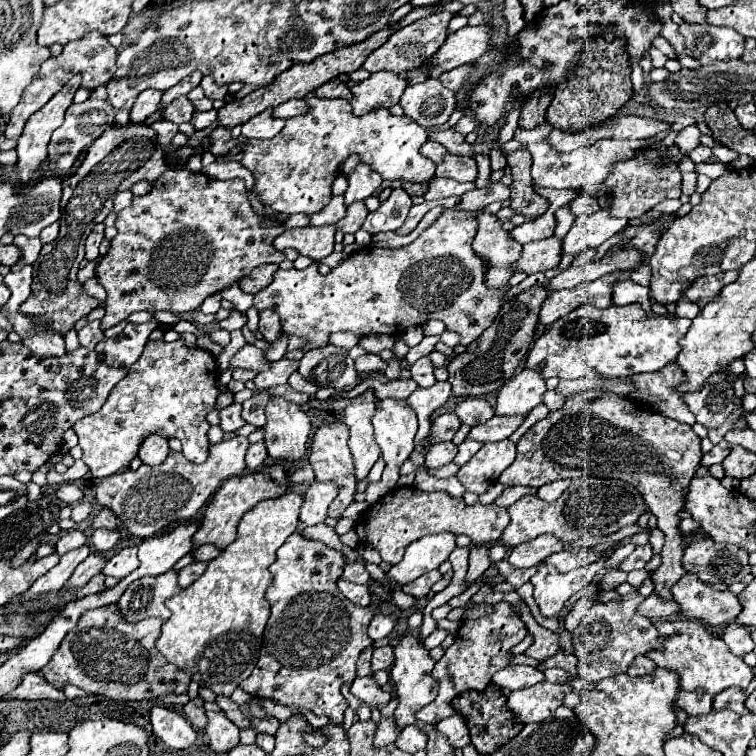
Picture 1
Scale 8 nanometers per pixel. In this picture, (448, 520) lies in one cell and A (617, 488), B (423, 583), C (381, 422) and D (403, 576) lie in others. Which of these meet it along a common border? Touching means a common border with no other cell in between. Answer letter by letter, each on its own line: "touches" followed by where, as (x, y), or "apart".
A: touches (508, 522)
B: apart
C: touches (382, 496)
D: touches (421, 537)

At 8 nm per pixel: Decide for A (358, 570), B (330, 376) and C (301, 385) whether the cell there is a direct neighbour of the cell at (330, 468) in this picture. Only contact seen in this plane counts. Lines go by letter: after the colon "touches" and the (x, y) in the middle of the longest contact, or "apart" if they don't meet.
A: apart
B: apart
C: apart

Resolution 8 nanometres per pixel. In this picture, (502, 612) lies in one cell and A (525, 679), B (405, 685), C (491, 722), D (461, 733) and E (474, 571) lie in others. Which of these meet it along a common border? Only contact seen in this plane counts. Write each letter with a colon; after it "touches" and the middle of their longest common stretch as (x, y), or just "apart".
A: touches (498, 670)
B: touches (437, 691)
C: touches (464, 692)
D: touches (445, 717)
E: apart

